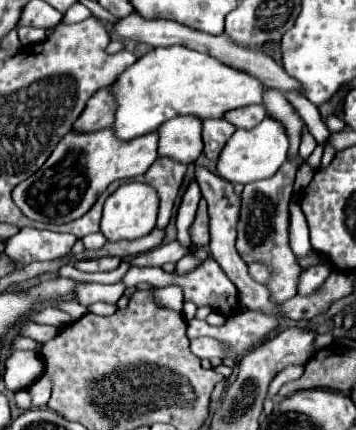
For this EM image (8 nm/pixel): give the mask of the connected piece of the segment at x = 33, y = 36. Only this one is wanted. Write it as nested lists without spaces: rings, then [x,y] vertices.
[[[19,28],[19,40],[27,46],[27,44],[37,44],[45,40],[45,30],[41,28]]]

